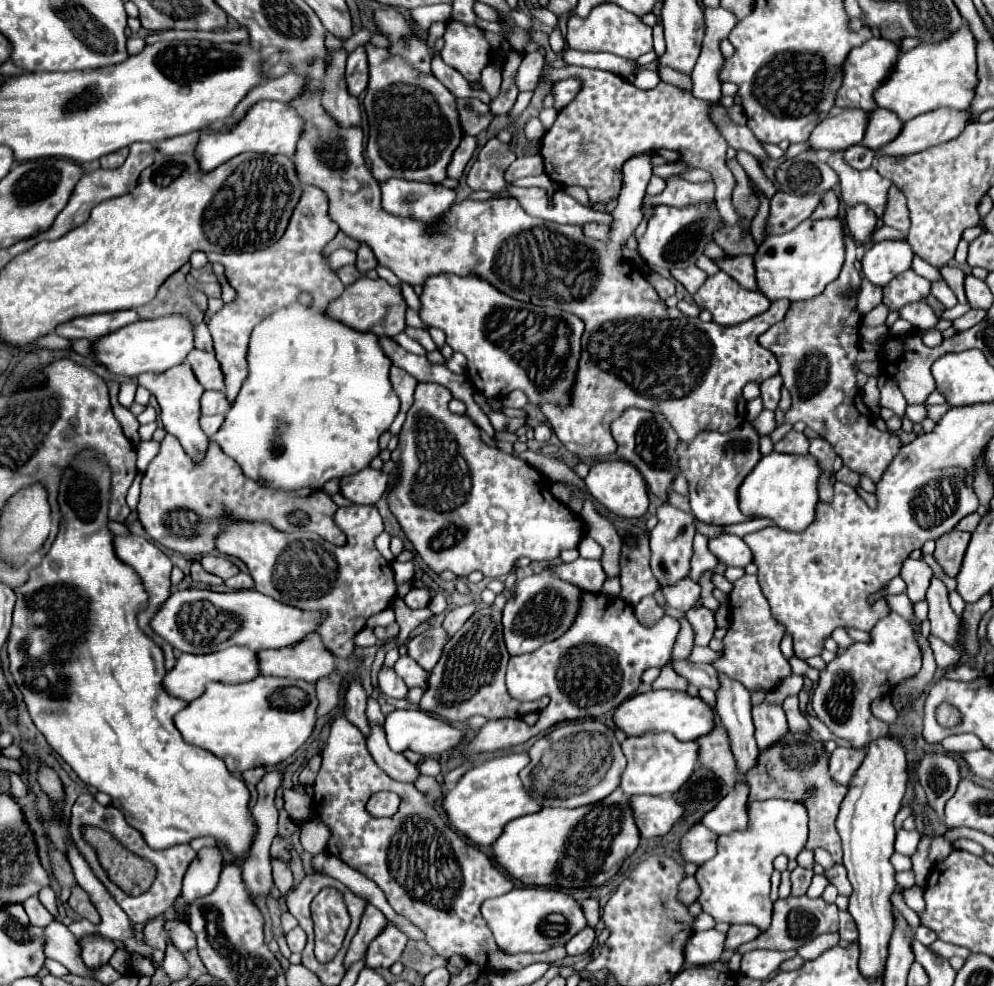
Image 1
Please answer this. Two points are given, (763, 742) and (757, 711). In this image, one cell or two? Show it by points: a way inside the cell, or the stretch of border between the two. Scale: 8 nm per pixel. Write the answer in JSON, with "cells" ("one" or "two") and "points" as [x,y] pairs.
{"cells":"one","points":[[765,727]]}

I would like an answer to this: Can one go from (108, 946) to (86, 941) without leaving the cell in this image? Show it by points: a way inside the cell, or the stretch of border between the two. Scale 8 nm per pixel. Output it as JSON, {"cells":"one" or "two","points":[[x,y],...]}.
{"cells":"one","points":[[97,944]]}

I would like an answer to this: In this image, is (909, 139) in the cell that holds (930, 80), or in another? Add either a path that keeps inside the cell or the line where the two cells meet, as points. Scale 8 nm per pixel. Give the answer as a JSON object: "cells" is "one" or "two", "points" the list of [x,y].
{"cells":"two","points":[[905,123],[913,120],[916,116],[921,116],[938,108],[963,110],[970,107]]}

